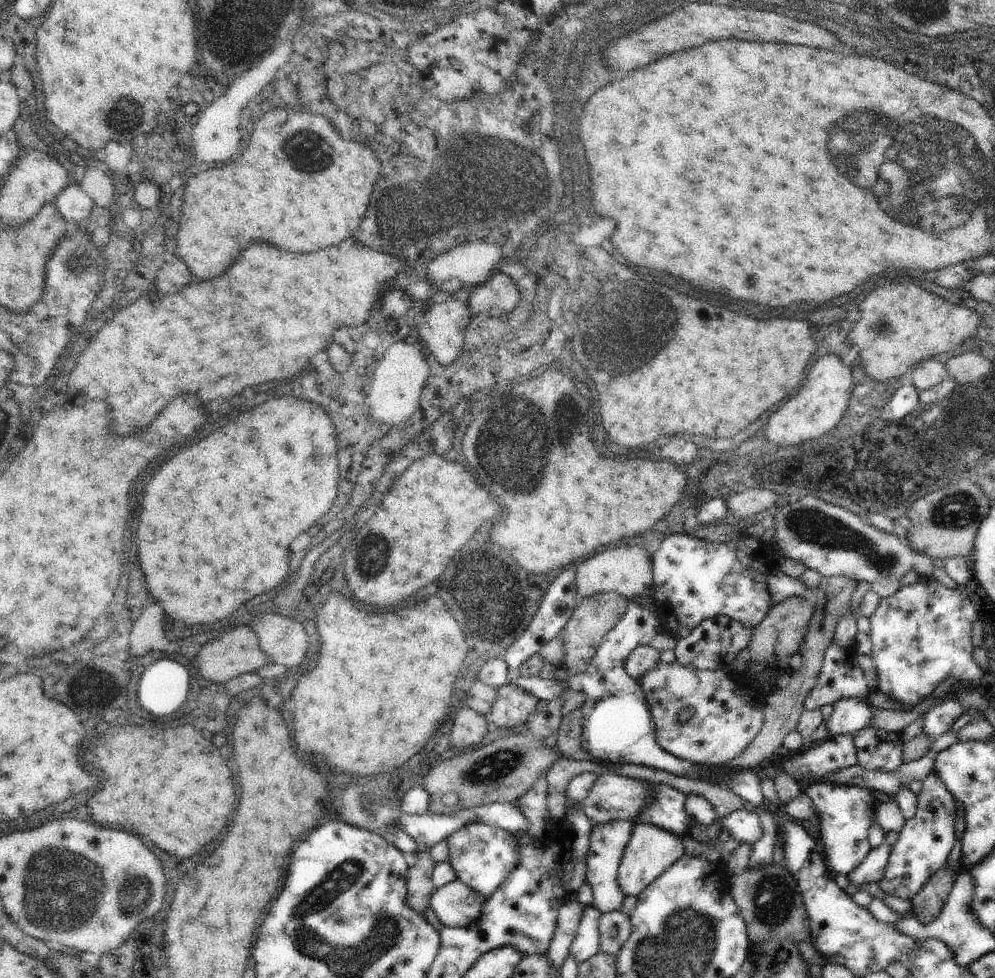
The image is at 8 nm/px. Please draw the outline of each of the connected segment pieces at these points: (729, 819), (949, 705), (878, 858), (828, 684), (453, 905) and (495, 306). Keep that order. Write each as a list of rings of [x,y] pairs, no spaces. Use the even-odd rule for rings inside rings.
[[[741,808],[737,812],[727,814],[721,820],[721,830],[727,830],[731,834],[731,840],[739,840],[741,844],[757,844],[763,836],[763,828],[761,828],[761,818],[755,810],[751,808]]]
[[[957,698],[953,700],[945,700],[939,706],[933,706],[931,712],[925,714],[923,718],[923,734],[931,736],[933,740],[937,740],[939,736],[943,736],[947,730],[953,728],[953,724],[965,714],[963,702],[959,702]]]
[[[883,842],[879,848],[873,848],[865,856],[865,860],[857,866],[857,870],[853,870],[853,874],[847,876],[849,884],[853,886],[863,886],[863,884],[873,884],[873,882],[879,884],[881,878],[885,876],[889,852],[891,852],[891,846],[887,842]]]
[[[831,642],[823,654],[823,666],[821,666],[821,674],[817,676],[815,686],[811,688],[811,692],[807,694],[805,702],[803,702],[803,712],[813,712],[819,710],[825,704],[835,704],[841,698],[865,698],[869,694],[869,686],[867,680],[863,676],[863,670],[859,668],[859,660],[857,660],[857,650],[855,646],[841,646],[839,642]]]
[[[453,880],[439,888],[429,902],[443,928],[465,928],[471,926],[485,906],[485,896],[471,890],[467,884]]]
[[[497,272],[485,284],[471,290],[467,302],[469,316],[473,322],[481,312],[487,312],[491,318],[507,316],[519,304],[519,296],[515,282],[507,274]]]

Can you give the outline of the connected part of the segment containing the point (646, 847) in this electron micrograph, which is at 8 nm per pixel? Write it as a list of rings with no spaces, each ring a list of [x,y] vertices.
[[[637,824],[631,832],[631,838],[623,850],[623,858],[617,868],[617,886],[625,896],[639,896],[657,876],[661,876],[673,862],[677,862],[685,854],[683,836],[675,836],[651,824]]]

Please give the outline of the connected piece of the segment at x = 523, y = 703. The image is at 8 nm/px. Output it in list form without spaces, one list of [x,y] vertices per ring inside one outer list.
[[[503,686],[491,706],[491,712],[485,716],[487,722],[503,728],[517,728],[519,724],[527,724],[527,720],[535,714],[535,706],[539,698],[525,692],[519,686]]]

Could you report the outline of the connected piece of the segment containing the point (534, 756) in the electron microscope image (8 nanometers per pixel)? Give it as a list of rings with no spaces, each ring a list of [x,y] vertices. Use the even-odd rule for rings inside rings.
[[[515,734],[493,740],[491,744],[471,752],[465,750],[465,754],[459,754],[431,768],[431,772],[423,778],[421,786],[427,790],[431,798],[427,812],[445,816],[451,812],[489,806],[495,802],[517,804],[517,800],[533,786],[533,782],[547,774],[553,762],[561,758],[563,756],[557,748],[543,746],[531,734]]]

